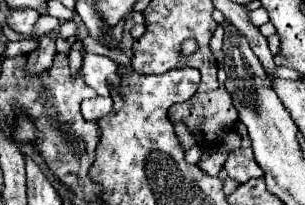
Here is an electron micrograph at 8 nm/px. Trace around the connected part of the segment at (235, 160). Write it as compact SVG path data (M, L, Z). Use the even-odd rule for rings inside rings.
M251 148L230 152L224 168L228 170L228 176L240 184L248 182L250 178L262 178L262 168L258 168Z

